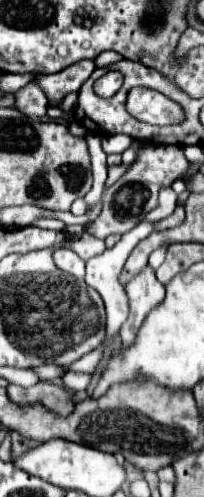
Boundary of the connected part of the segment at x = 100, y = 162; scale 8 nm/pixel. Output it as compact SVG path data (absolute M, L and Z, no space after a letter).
M89 137L89 145L91 145L91 147L88 148L91 156L93 187L91 187L91 191L85 195L87 207L91 207L93 203L99 201L108 177L107 154L103 151L102 147L97 147L97 139L95 139L95 137Z

